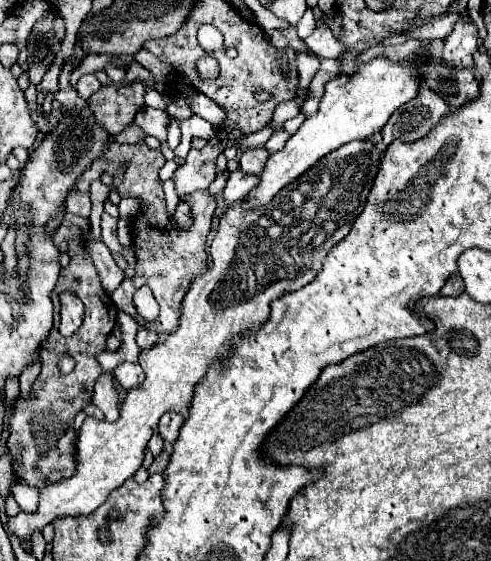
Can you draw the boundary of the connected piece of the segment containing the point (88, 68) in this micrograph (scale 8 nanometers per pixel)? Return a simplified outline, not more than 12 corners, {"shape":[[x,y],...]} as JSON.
{"shape":[[87,56],[71,74],[75,86],[83,74],[103,70],[109,56]]}

